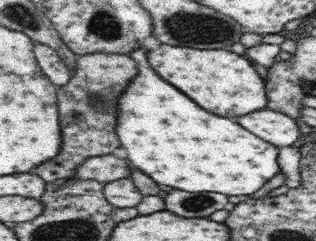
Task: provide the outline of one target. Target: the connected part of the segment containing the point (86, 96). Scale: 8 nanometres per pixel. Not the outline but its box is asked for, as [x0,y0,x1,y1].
[32,53,137,183]

